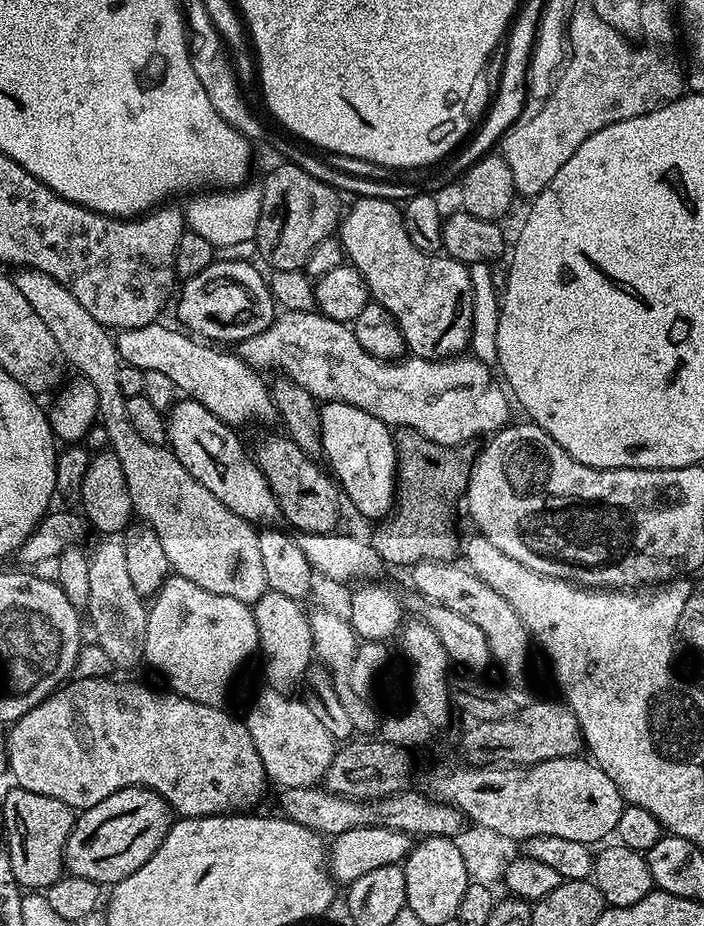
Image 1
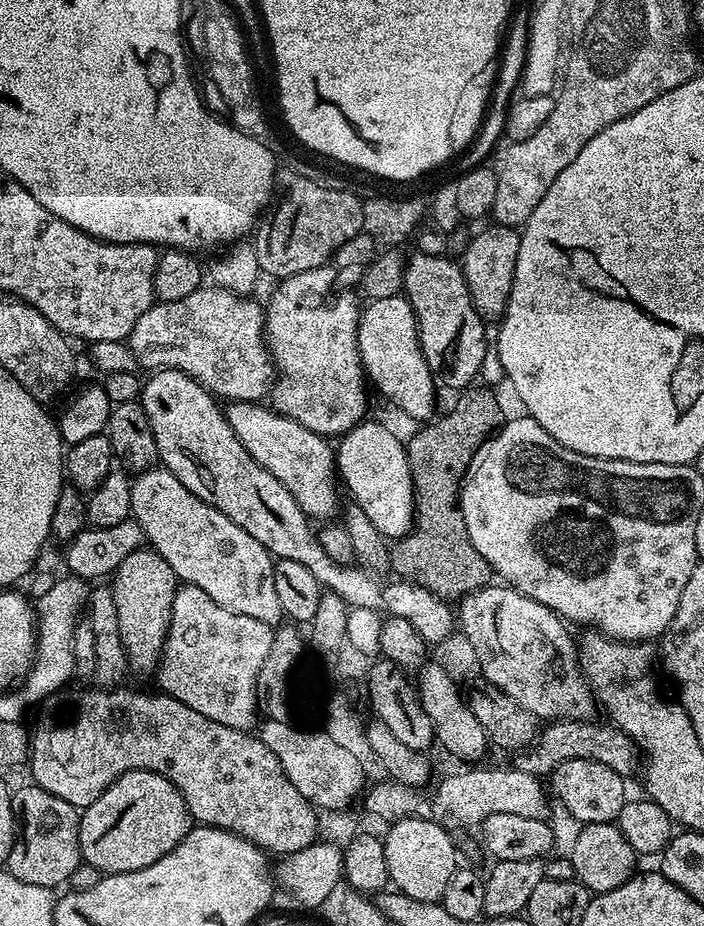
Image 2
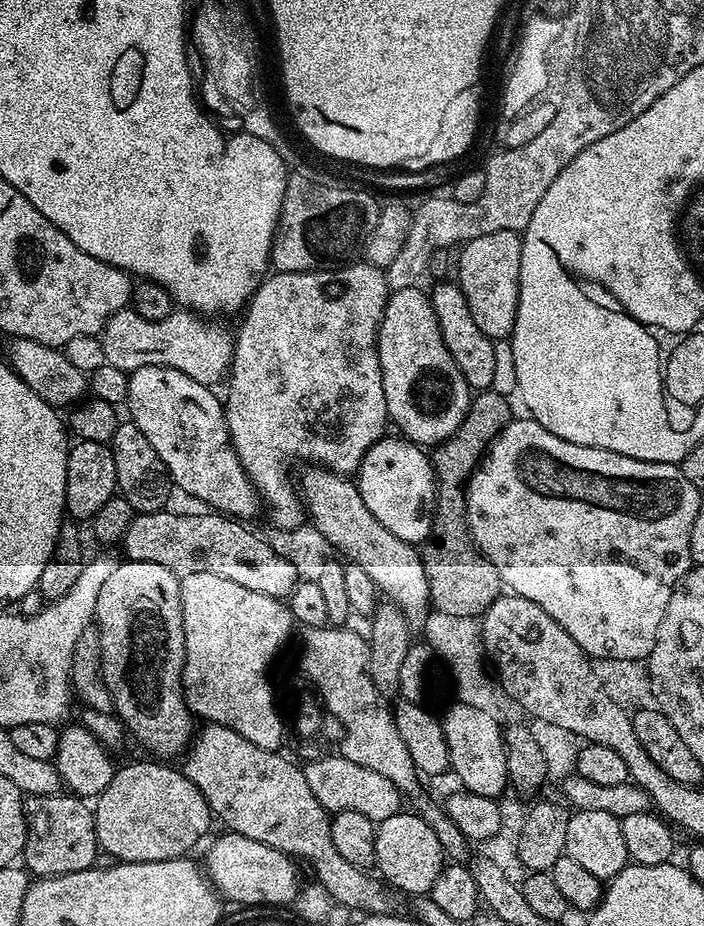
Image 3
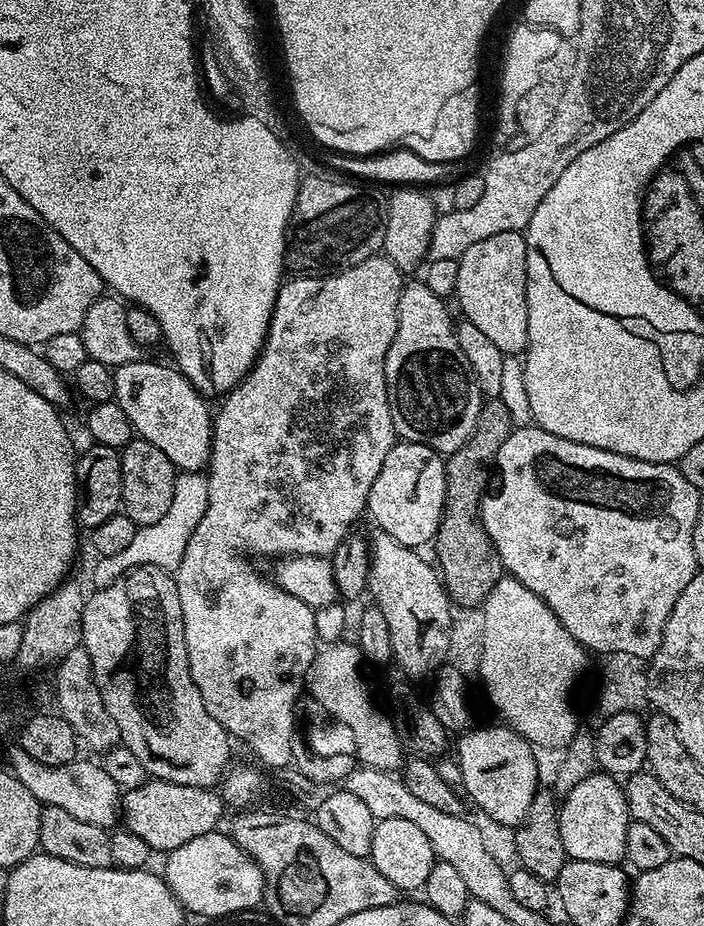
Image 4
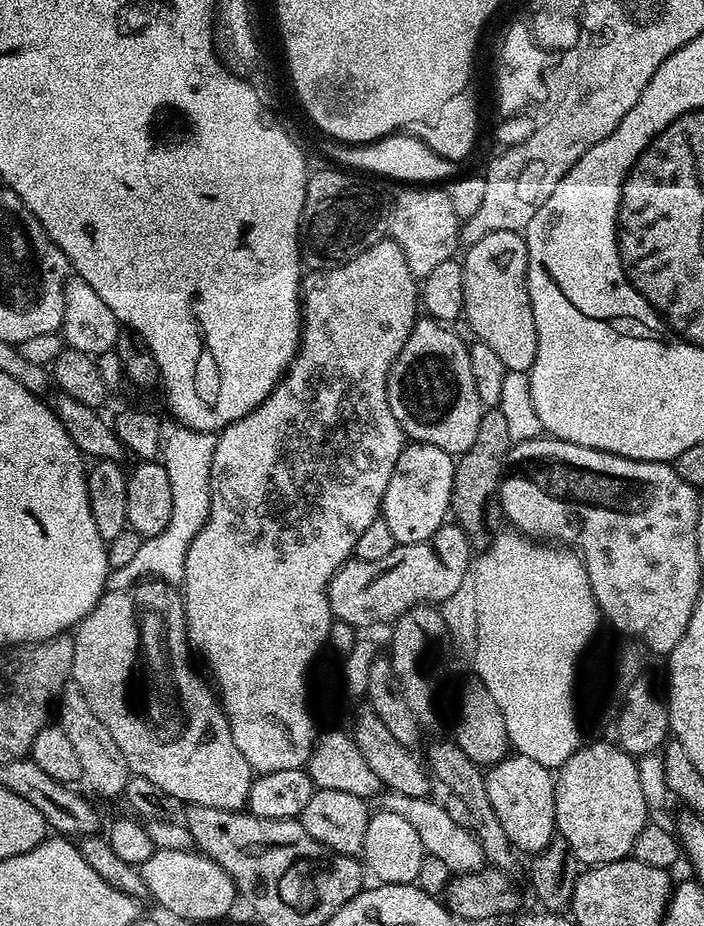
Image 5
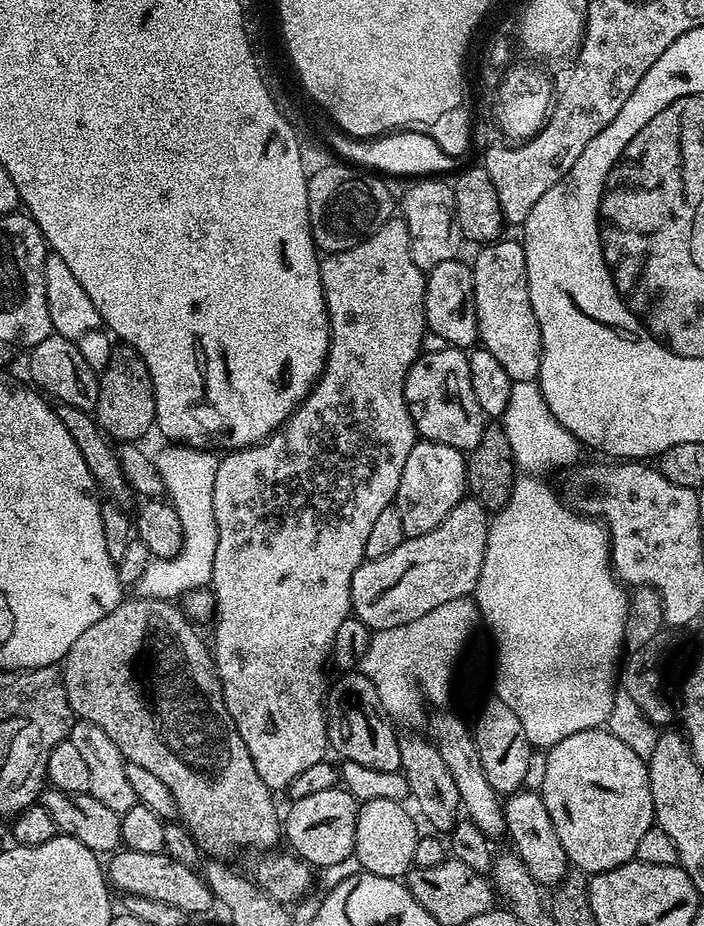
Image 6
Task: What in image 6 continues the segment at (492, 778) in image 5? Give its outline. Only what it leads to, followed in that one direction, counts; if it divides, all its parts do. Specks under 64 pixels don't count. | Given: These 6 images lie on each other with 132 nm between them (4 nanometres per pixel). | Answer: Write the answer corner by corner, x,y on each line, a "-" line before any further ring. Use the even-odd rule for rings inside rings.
517,790
503,801
506,836
507,839
512,839
514,853
539,885
557,886
570,871
568,855
566,850
562,850
562,842
558,838
558,830
554,830
554,822
550,822
546,802
542,802
539,791
528,791

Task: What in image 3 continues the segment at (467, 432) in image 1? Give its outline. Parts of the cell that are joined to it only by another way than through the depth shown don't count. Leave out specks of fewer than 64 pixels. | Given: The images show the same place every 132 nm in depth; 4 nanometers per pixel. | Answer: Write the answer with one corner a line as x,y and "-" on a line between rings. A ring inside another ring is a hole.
131,306
118,310
106,322
104,331
99,338
104,351
104,363
110,366
118,366
123,372
133,372
142,366
166,366
174,370
182,370
186,378
194,378
194,382
216,386
229,375
232,366
232,350
234,347
234,336
227,332
220,324
211,324
211,319
197,314
191,310
174,310
162,322
150,322
142,318
142,314
135,312

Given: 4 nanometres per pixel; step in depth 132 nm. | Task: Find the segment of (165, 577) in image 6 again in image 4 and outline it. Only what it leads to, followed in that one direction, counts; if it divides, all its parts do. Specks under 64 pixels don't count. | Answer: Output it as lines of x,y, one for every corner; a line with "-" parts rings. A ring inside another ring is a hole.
184,470
179,473
174,482
174,502
170,502
170,510
158,518
153,524
142,524
137,527
134,539
126,545
126,550
119,554
101,556
95,562
90,575
93,589
110,586
117,578
124,575
130,568
154,566
165,570
175,570
182,562
182,554
186,554
186,542
190,542
190,534
202,522
202,514
206,514
206,506
210,502
208,478
200,470

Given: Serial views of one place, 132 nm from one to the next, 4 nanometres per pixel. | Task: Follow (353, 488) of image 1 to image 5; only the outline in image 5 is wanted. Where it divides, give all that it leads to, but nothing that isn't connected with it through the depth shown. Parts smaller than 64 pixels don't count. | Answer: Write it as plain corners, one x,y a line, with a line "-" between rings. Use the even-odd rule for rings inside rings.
409,443
394,462
394,474
386,486
386,494
380,503
380,516
390,526
397,544
426,542
444,527
452,507
452,483
456,465
449,453
438,446

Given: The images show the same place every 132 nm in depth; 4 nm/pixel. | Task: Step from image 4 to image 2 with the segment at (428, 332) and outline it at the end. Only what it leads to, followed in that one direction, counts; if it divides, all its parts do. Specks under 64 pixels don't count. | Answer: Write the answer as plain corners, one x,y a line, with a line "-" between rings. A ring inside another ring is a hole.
401,294
368,300
363,305
358,322
358,350
360,361
364,363
365,377
373,389
376,387
394,407
401,408
410,419
420,420
416,422
433,419
438,380
420,349
416,315
407,296

